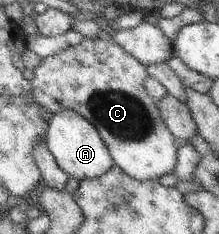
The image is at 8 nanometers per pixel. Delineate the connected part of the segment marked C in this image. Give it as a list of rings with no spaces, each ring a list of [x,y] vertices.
[[[98,38],[84,40],[60,53],[48,55],[48,57],[42,58],[40,64],[33,69],[33,74],[34,77],[30,81],[32,99],[42,109],[46,108],[50,113],[74,110],[88,119],[100,133],[114,163],[126,175],[138,181],[146,181],[158,180],[160,177],[174,172],[178,165],[178,143],[161,118],[157,102],[144,87],[144,80],[149,76],[148,72],[138,59],[132,57],[113,39],[110,41]]]

